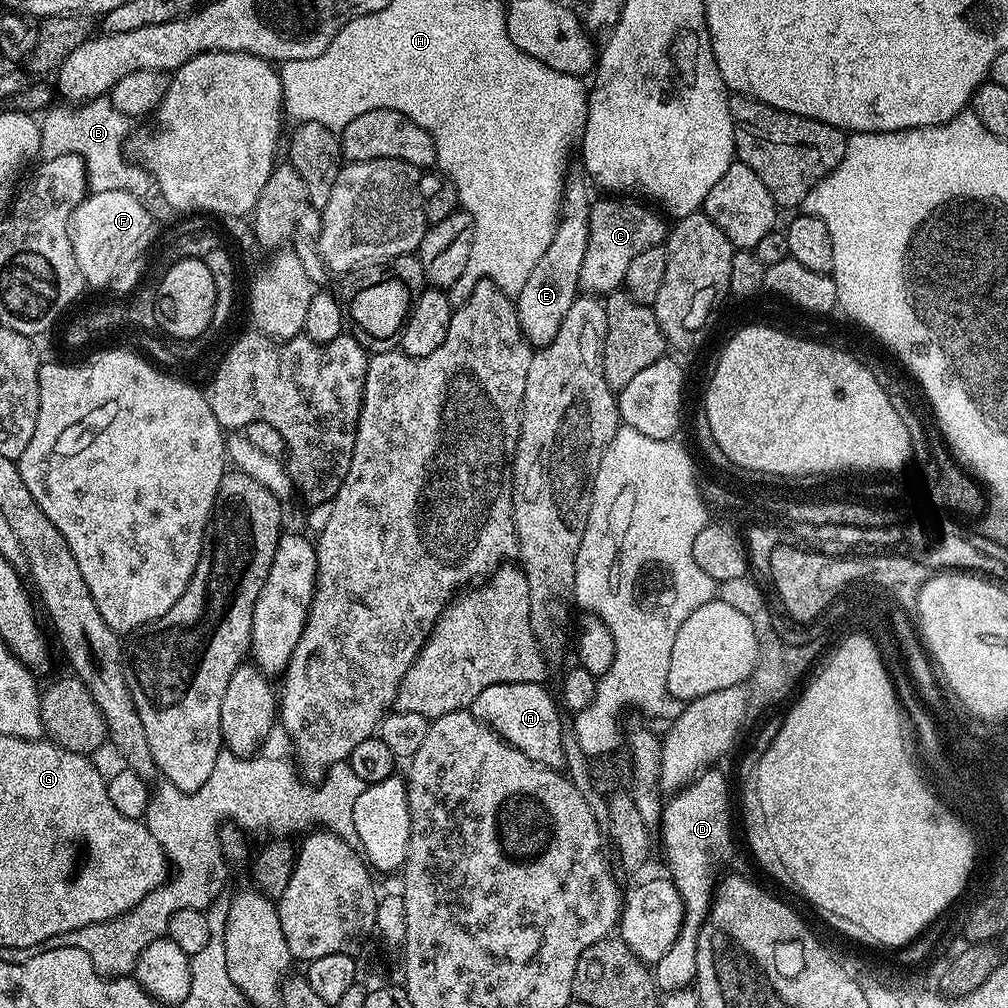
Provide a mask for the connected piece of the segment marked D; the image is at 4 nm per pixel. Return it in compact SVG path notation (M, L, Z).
M712 766L701 771L679 792L671 793L660 816L658 840L664 843L664 856L668 859L667 875L684 903L684 921L678 936L654 966L657 989L664 994L687 988L695 981L698 934L712 908L712 875L732 852L732 804L728 801L728 780L718 769Z

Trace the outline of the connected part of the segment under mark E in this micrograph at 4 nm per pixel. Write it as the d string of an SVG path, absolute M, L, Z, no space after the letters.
M569 179L565 183L564 199L560 201L560 221L556 223L554 238L550 238L550 246L546 246L546 254L538 258L534 270L530 270L530 278L526 278L522 290L514 297L518 322L533 349L545 348L547 344L554 342L562 326L562 318L566 318L566 313L570 311L570 306L581 291L580 275L582 258L586 258L590 207L589 185L581 180Z

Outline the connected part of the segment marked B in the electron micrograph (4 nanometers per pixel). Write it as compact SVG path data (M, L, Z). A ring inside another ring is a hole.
M103 96L98 99L85 101L77 105L76 110L62 110L53 107L41 117L40 126L40 153L43 159L50 157L61 157L62 154L74 153L84 159L84 165L87 166L87 176L89 189L92 192L101 192L102 190L126 190L138 197L145 197L146 192L151 191L151 176L145 171L143 165L135 164L133 161L128 162L124 158L122 148L124 140L130 130L131 121L129 117L124 116L112 106L111 99Z

